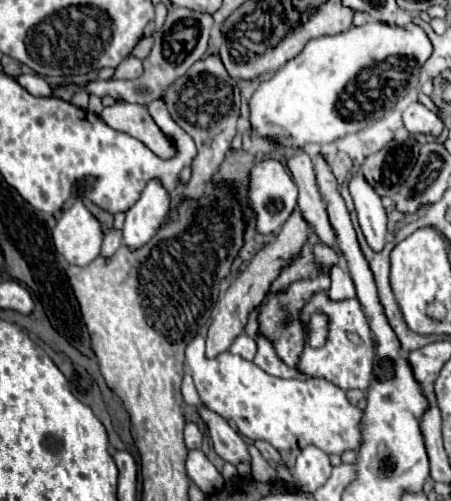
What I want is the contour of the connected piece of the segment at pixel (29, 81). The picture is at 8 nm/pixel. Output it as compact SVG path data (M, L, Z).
M25 73L25 75L19 75L17 81L21 81L21 85L25 85L25 89L29 89L29 93L33 93L37 97L49 97L53 93L51 85L39 75L27 75Z

